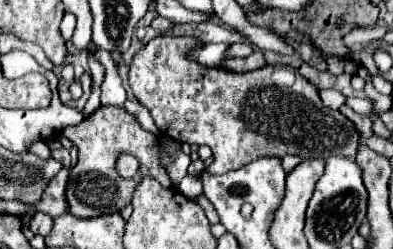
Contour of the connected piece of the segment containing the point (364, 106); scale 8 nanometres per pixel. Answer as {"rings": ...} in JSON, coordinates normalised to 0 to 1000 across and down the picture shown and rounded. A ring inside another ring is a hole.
{"rings":[[[885,394],[880,418],[916,458],[947,458],[947,410],[936,394]]]}

